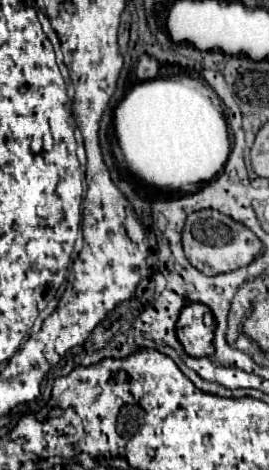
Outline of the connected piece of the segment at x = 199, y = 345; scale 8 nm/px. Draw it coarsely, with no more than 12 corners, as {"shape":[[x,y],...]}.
{"shape":[[203,303],[183,307],[177,339],[191,357],[213,355],[213,327]]}

